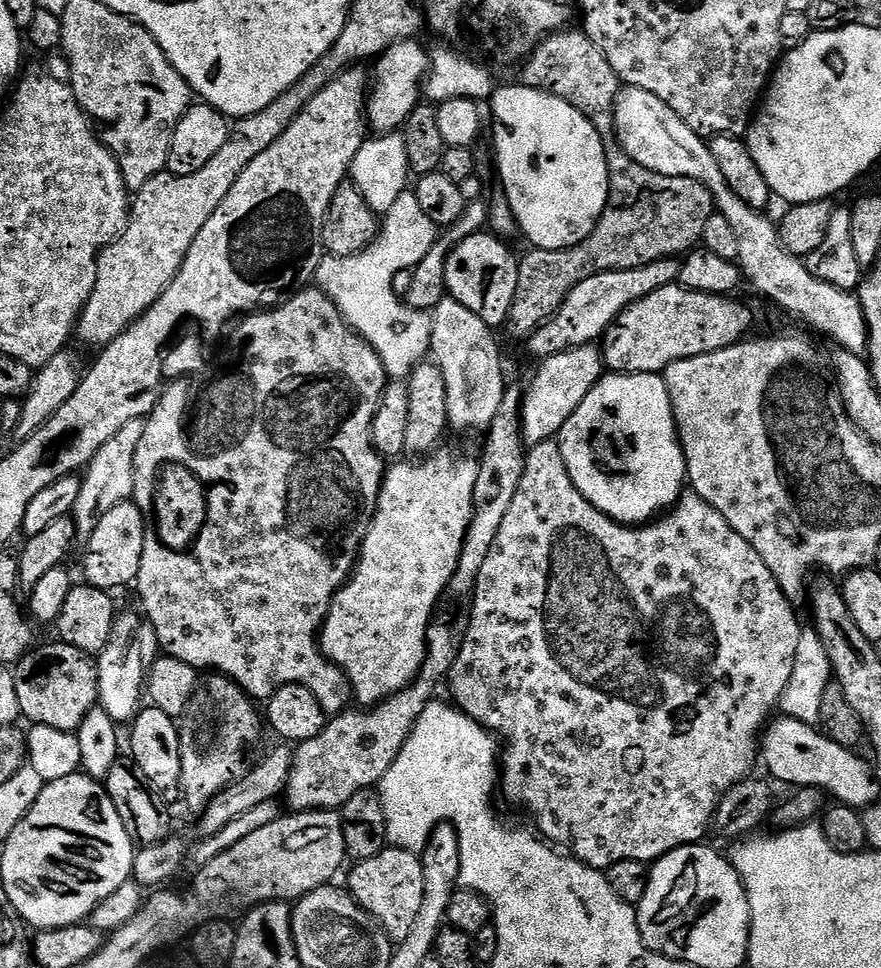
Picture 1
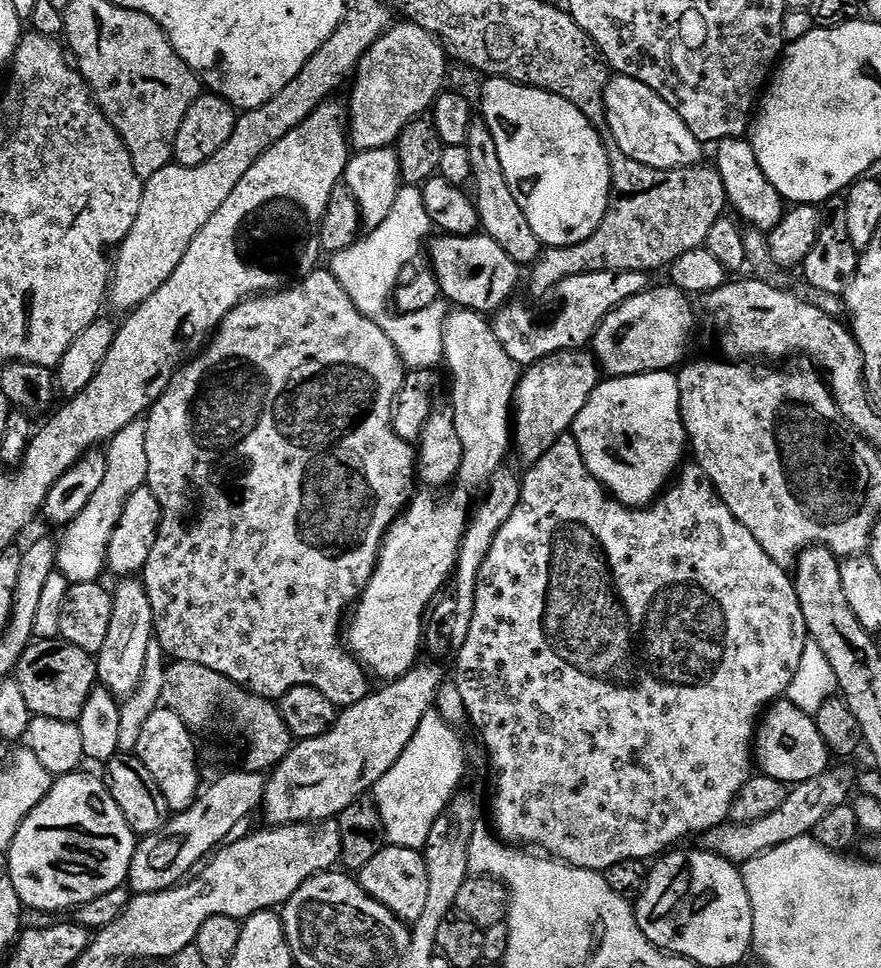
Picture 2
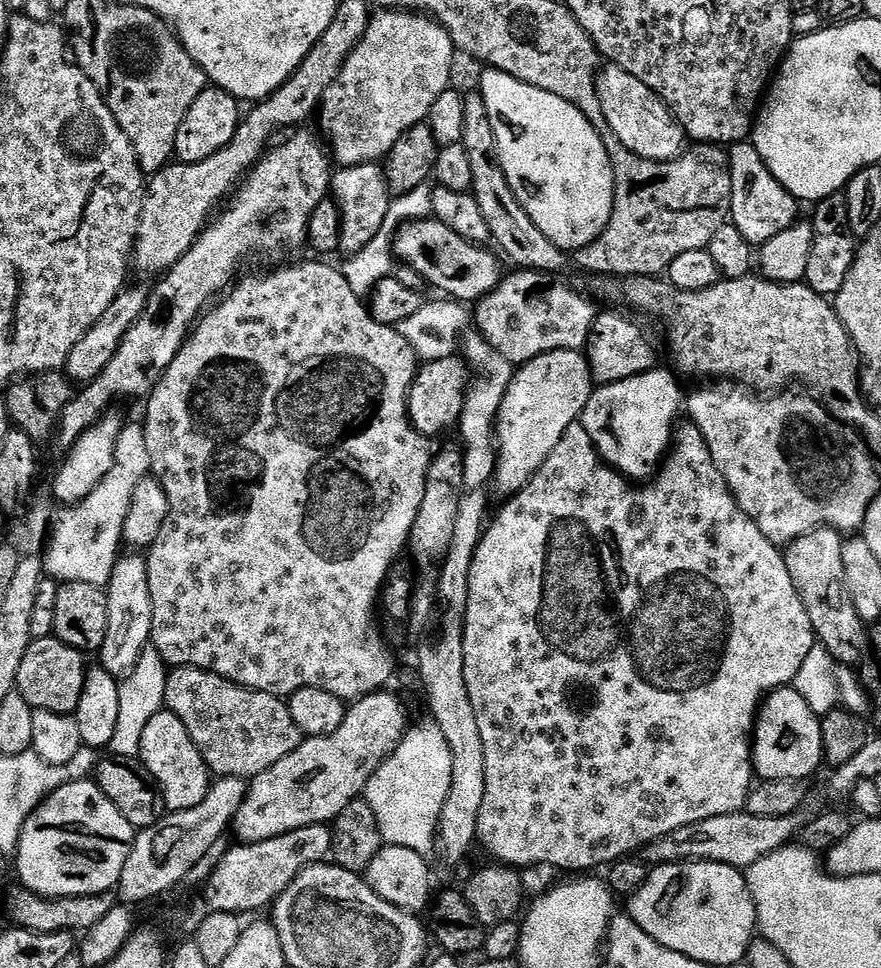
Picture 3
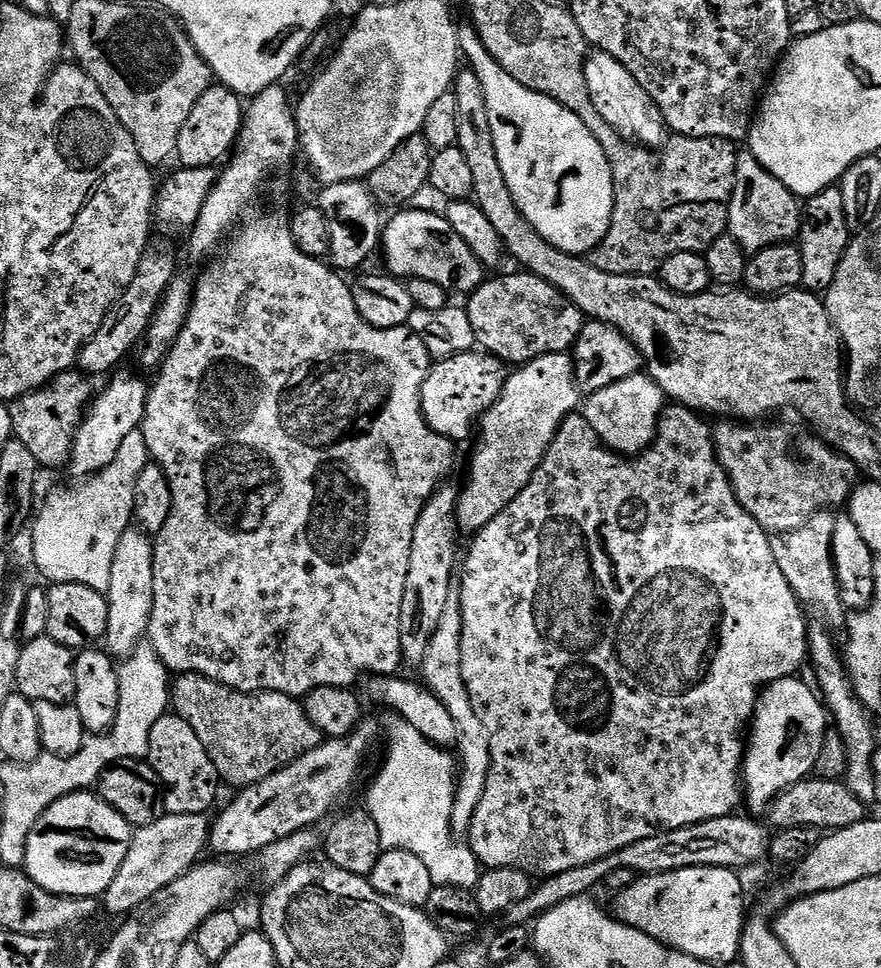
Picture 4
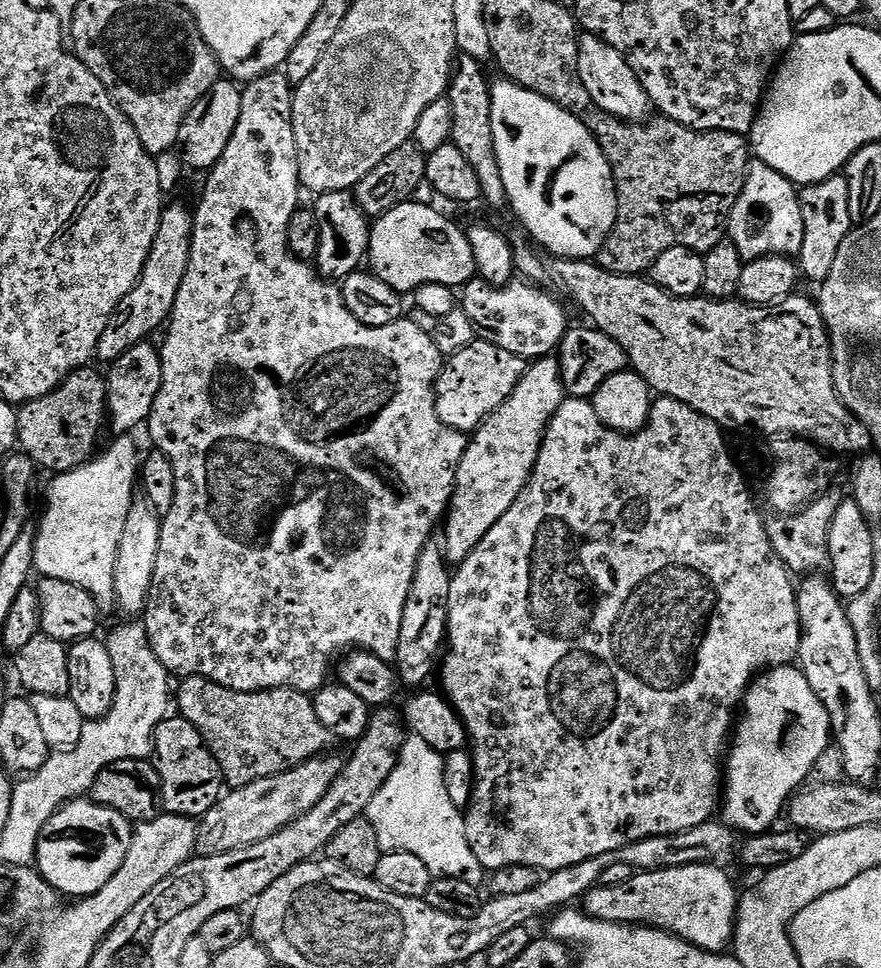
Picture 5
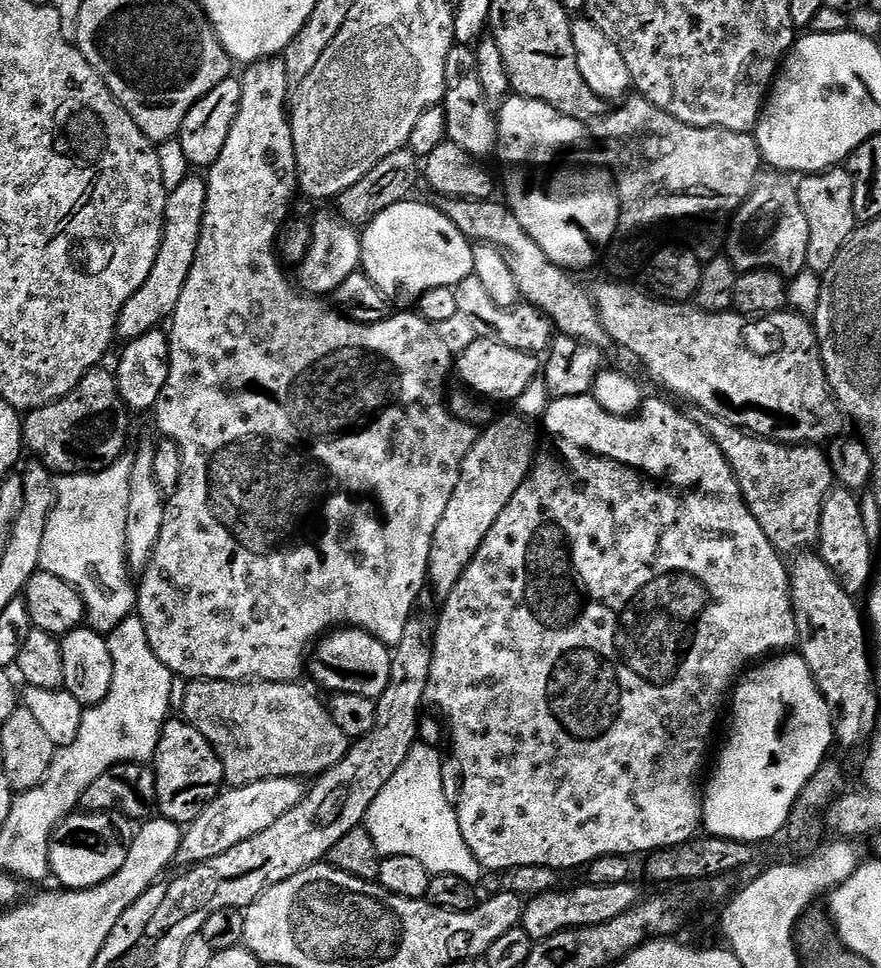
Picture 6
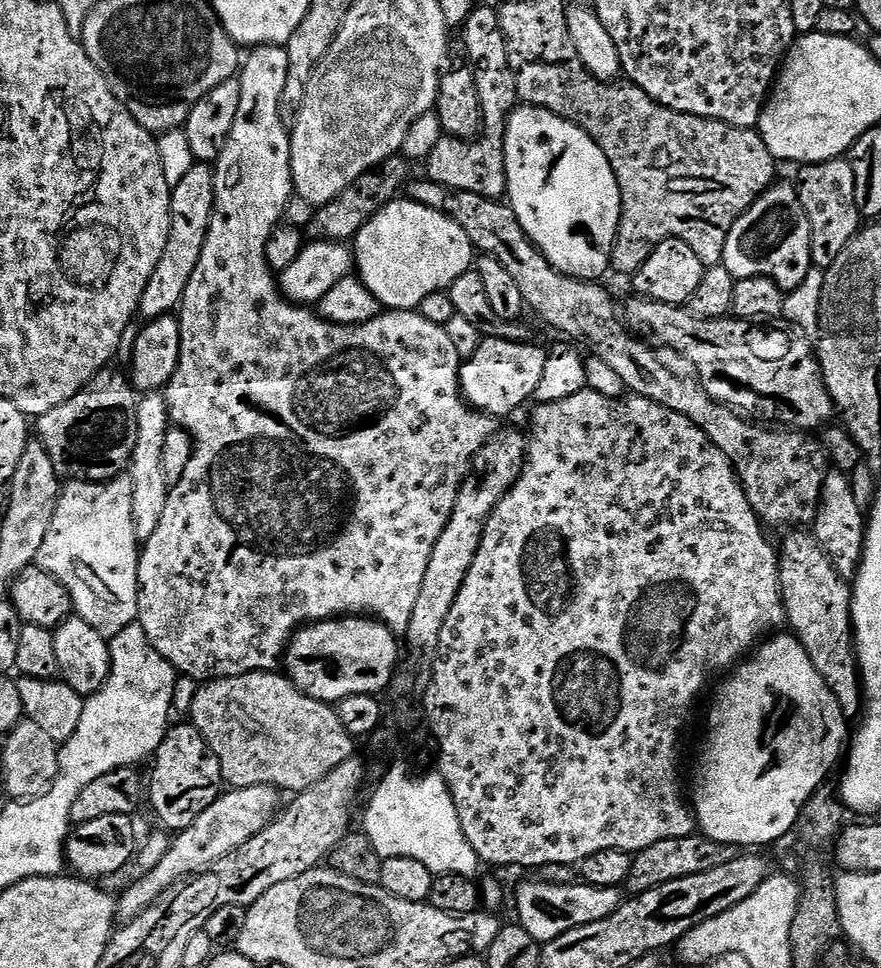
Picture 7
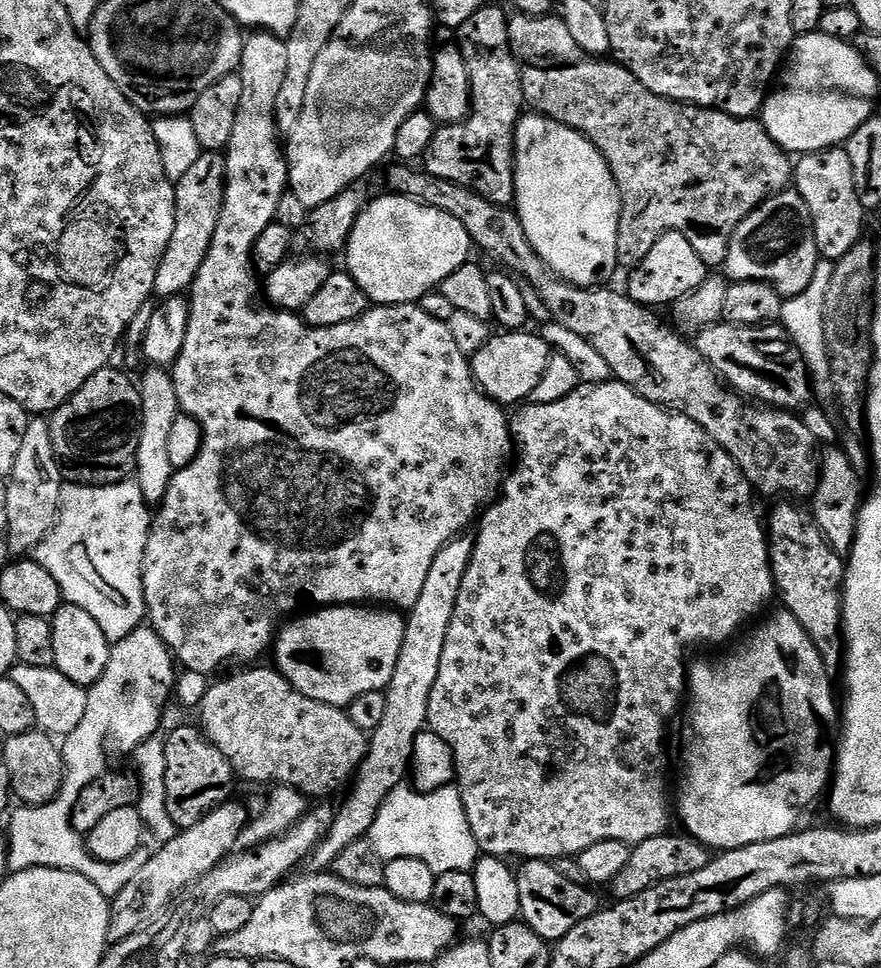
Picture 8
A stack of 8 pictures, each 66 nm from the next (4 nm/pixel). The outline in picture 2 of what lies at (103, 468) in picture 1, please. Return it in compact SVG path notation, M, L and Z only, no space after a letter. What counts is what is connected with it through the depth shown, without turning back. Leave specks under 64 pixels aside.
M143 419L136 420L130 426L126 426L115 436L106 448L106 478L102 478L102 486L94 493L94 498L86 502L86 510L78 514L63 529L64 537L59 537L56 550L56 566L69 584L81 584L91 580L99 581L100 575L105 575L106 561L108 559L108 547L110 546L110 534L114 534L114 526L118 526L118 518L134 490L145 487L148 479L148 463L146 462L146 423Z

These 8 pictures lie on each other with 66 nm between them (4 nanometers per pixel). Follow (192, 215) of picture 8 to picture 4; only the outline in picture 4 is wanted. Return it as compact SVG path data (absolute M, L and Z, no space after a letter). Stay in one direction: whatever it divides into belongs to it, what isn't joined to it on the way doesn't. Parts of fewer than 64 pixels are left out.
M149 251L134 274L134 282L126 286L120 301L108 311L106 318L102 318L102 326L98 326L96 333L85 342L78 361L79 371L89 377L97 378L96 376L102 375L103 372L111 373L120 366L115 364L122 363L127 356L131 357L134 349L143 340L145 330L152 325L170 282L175 280L177 275L174 253Z

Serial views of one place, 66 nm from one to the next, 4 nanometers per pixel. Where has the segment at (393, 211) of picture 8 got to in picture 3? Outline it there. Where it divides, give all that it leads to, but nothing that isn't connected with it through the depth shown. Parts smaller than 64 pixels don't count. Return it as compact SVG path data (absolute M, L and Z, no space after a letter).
M434 218L427 220L413 220L411 224L404 224L394 234L394 256L401 265L414 269L420 275L421 281L433 284L440 292L445 292L445 297L456 302L475 302L490 294L502 279L500 272L501 261L495 251L487 252L487 247L471 244L466 238L458 238L450 226L442 226Z

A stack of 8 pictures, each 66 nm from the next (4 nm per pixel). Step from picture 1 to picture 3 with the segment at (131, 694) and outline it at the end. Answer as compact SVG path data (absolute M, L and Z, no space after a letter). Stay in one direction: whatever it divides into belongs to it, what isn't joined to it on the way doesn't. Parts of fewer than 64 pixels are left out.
M140 554L121 555L116 561L106 585L110 618L106 622L106 642L102 642L98 653L99 667L105 668L111 676L129 676L138 658L149 647L152 639L152 603L150 602L150 582L148 562Z

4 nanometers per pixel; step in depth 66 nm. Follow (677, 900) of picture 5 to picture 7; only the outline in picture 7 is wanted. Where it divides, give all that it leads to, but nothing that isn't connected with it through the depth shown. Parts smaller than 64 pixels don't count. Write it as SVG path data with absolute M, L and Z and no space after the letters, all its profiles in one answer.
M551 879L524 880L516 888L515 919L541 946L558 938L558 934L566 934L566 930L574 930L574 926L586 926L590 922L602 922L602 918L610 918L614 910L622 902L620 888L599 888L583 882L560 884Z

